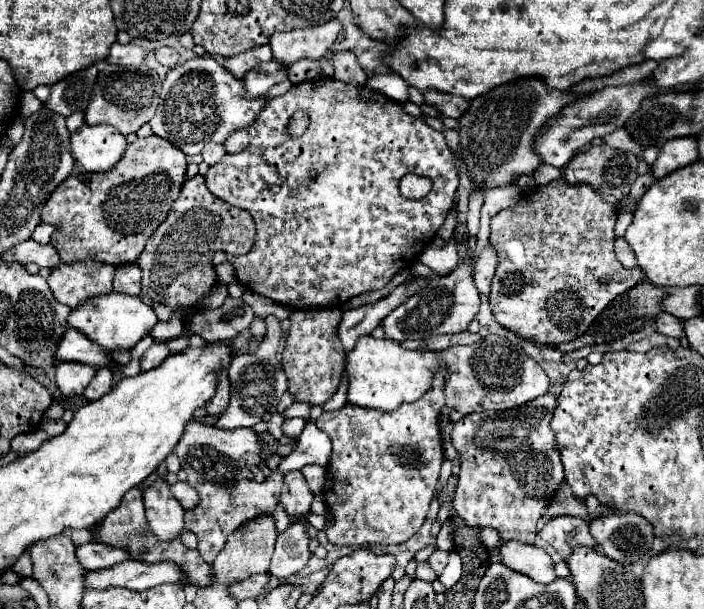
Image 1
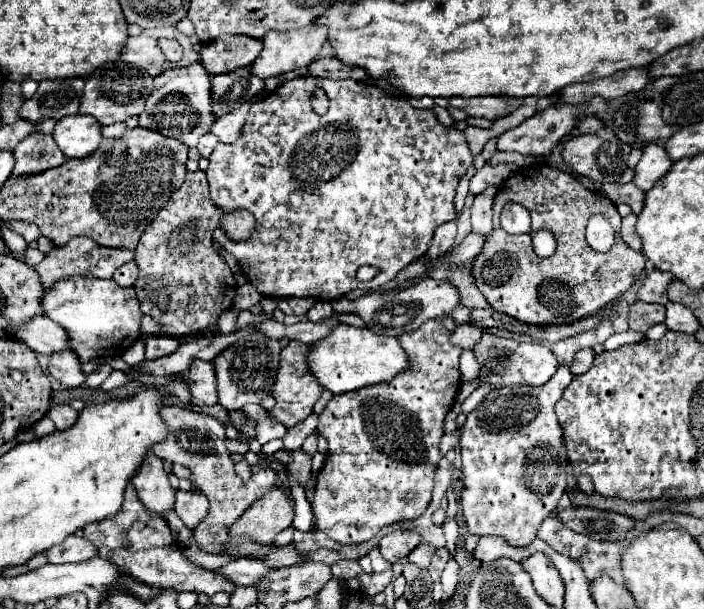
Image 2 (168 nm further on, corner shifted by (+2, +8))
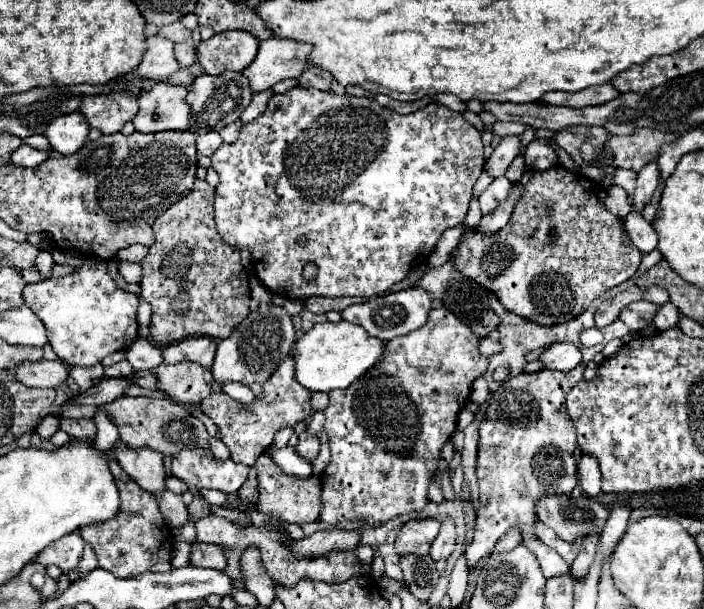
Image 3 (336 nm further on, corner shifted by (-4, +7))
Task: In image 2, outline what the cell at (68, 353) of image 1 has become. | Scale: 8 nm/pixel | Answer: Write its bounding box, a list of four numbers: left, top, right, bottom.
[10,317,68,355]

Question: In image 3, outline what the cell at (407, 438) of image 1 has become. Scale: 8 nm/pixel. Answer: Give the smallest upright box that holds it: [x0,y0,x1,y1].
[322,310,488,524]

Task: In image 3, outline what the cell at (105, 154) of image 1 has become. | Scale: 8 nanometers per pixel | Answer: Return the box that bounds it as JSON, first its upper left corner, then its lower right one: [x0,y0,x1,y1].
[44,112,88,154]

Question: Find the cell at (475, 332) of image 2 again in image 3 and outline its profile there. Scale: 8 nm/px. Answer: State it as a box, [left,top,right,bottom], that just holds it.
[480,338,502,356]

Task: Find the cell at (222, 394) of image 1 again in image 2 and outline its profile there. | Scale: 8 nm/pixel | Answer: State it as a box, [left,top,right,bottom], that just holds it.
[188,359,218,407]

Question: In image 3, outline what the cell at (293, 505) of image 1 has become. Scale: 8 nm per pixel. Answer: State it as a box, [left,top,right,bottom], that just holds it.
[296,432,320,460]

